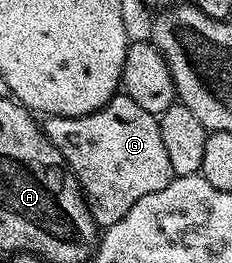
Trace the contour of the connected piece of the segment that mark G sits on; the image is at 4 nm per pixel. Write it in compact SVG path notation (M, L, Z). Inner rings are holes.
M113 95L102 109L82 117L47 116L42 123L44 135L62 153L68 168L80 182L84 199L97 228L122 221L137 201L149 193L166 189L174 178L166 145L162 145L160 121L142 109L128 95Z

